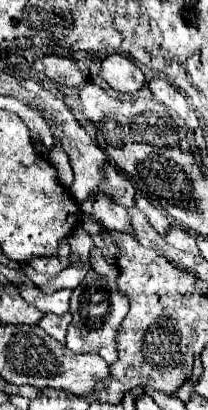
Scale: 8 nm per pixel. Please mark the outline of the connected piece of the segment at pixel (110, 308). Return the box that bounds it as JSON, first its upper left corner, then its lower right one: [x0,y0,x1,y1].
[66,270,128,364]

